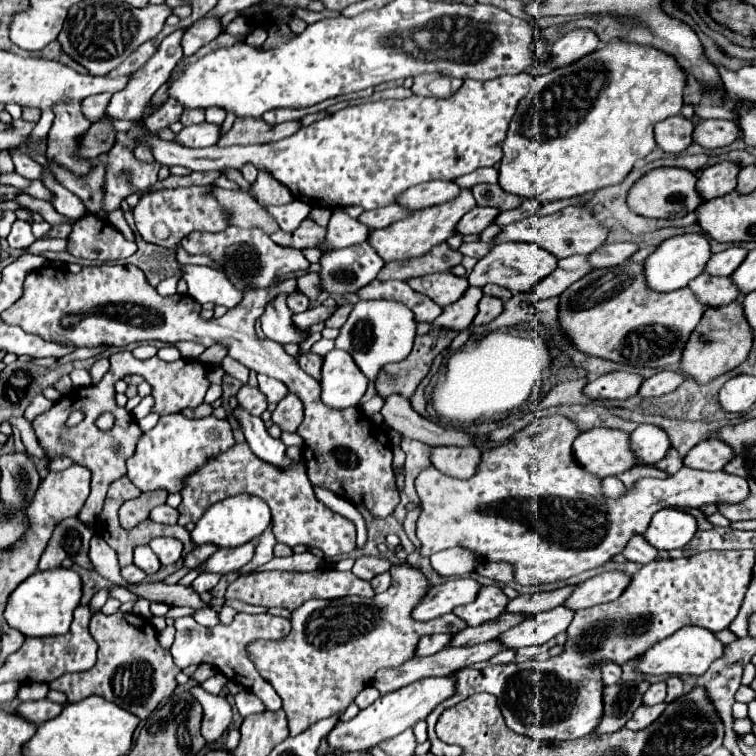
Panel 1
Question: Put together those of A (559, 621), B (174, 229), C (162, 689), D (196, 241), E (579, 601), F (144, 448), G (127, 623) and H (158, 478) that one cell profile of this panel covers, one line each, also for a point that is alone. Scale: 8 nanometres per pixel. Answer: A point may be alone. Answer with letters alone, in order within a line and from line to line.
A
B
C G
D
E
F H

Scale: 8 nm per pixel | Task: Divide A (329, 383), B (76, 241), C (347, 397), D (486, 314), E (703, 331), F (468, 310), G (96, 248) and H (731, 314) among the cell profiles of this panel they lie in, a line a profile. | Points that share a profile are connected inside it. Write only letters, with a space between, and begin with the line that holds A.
A C
B G
D
E H
F

